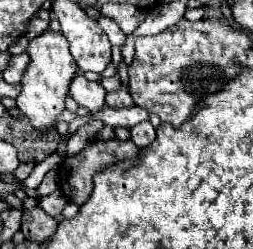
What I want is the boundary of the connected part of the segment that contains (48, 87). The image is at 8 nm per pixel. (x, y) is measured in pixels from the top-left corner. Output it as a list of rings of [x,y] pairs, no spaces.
[[[50,29],[32,39],[26,51],[30,55],[30,65],[22,77],[22,91],[16,97],[16,105],[30,119],[32,127],[36,127],[40,133],[46,133],[54,127],[58,115],[62,115],[62,111],[66,109],[64,99],[68,95],[70,81],[76,75],[76,61],[70,55],[66,37]]]

